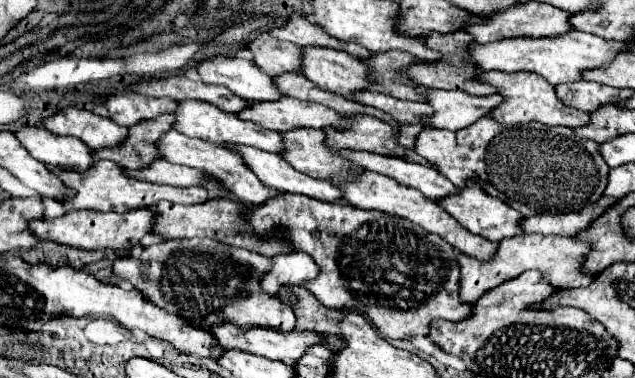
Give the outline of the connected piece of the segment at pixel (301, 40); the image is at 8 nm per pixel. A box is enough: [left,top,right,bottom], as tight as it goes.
[270,16,372,60]

